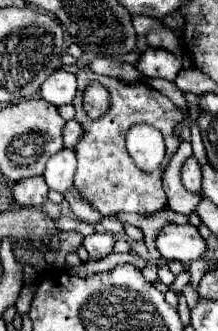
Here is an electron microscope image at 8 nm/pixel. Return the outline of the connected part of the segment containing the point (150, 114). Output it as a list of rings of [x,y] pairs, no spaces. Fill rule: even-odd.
[[[81,68],[77,72],[77,96],[73,98],[71,104],[77,110],[75,120],[83,128],[83,134],[75,146],[75,154],[77,154],[75,186],[85,196],[85,200],[91,202],[103,216],[115,216],[119,212],[135,212],[141,216],[149,216],[149,214],[163,210],[167,206],[167,198],[165,198],[165,192],[161,186],[161,176],[163,176],[163,170],[167,168],[171,156],[177,152],[177,148],[181,144],[179,136],[175,134],[175,126],[185,120],[183,110],[177,108],[167,96],[153,90],[145,82],[125,84],[123,80],[95,74],[89,68]],[[89,80],[101,82],[111,94],[111,108],[99,120],[91,120],[83,110],[81,98],[85,92],[85,84]],[[135,124],[151,124],[151,126],[159,128],[163,132],[163,138],[167,144],[165,160],[151,174],[145,174],[139,168],[135,168],[135,162],[129,158],[127,148],[125,148],[125,134]]]

